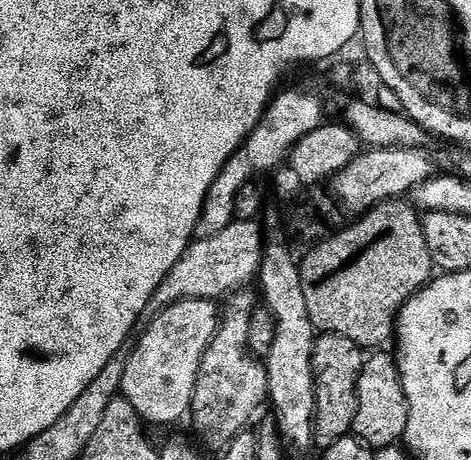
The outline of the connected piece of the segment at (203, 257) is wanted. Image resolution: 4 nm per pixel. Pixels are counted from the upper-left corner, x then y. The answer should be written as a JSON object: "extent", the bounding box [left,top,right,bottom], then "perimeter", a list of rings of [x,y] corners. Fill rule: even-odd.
{"extent":[141,221,264,324],"perimeter":[[[235,221],[228,229],[220,229],[207,239],[195,238],[180,260],[172,267],[168,277],[148,301],[141,317],[143,324],[150,323],[157,315],[172,305],[188,299],[225,300],[227,297],[251,286],[262,270],[264,231],[257,222]]]}

